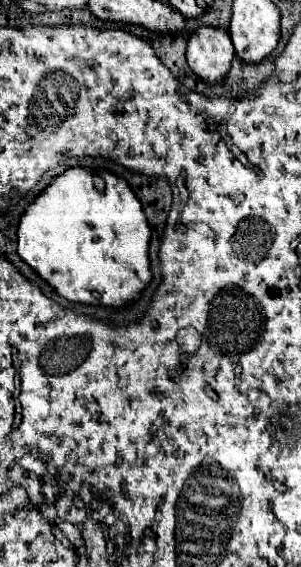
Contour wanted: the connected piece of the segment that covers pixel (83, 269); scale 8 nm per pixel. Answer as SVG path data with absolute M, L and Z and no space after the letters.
M70 168L66 170L62 176L54 178L52 184L26 208L26 212L20 218L20 226L18 226L18 254L20 258L48 284L54 288L54 292L70 302L78 302L78 304L92 304L92 306L108 306L108 308L122 308L128 304L138 302L138 298L142 296L142 290L152 282L152 270L150 270L150 256L148 256L148 248L150 248L150 226L146 222L146 216L142 212L142 204L140 200L134 196L134 192L130 190L130 186L126 184L126 180L110 174L110 172L102 172L104 178L104 192L100 194L94 184L92 184L92 170L86 168Z

